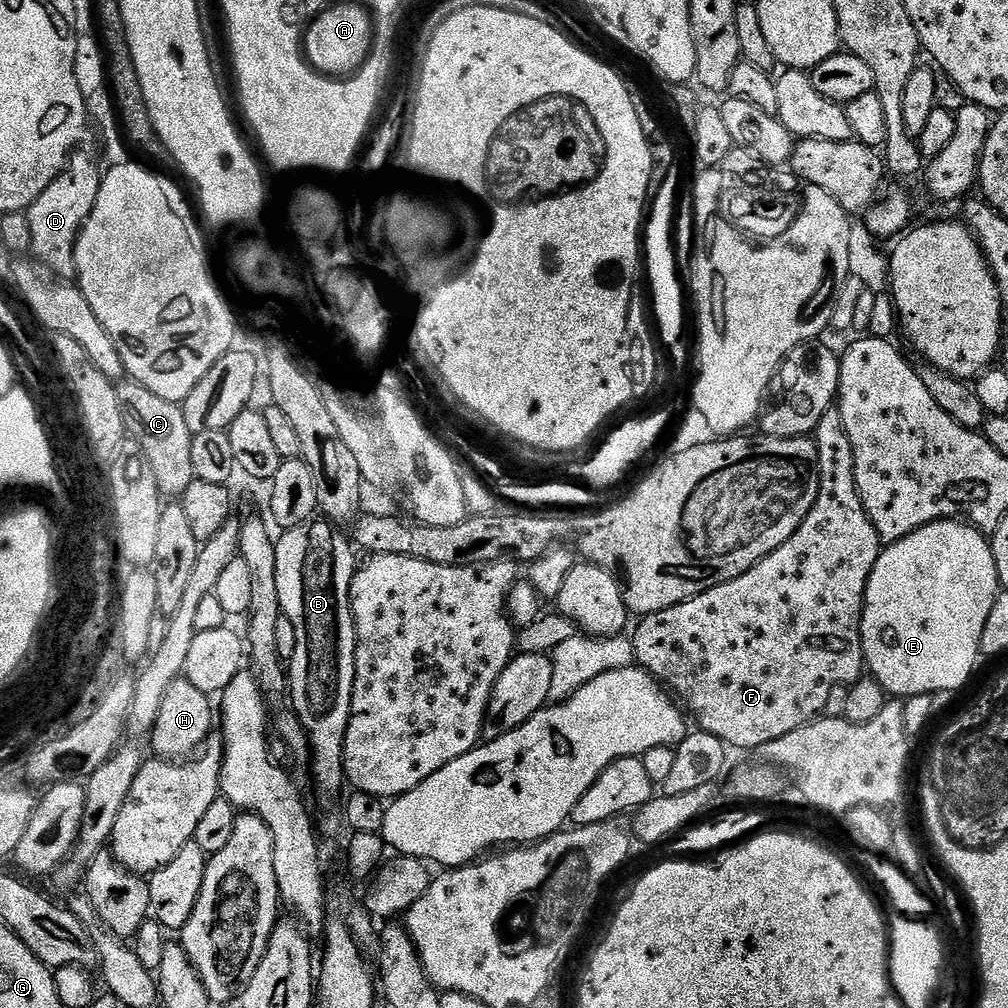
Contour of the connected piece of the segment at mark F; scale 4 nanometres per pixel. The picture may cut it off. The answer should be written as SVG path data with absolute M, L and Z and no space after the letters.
M833 406L826 414L822 414L822 422L818 422L814 433L816 449L818 450L818 498L806 514L802 526L794 530L794 534L785 544L778 546L762 562L754 565L749 572L726 582L722 586L714 586L678 606L670 606L670 610L662 610L658 614L650 614L639 621L636 633L631 633L630 639L636 655L635 663L645 672L655 676L665 689L689 713L696 715L699 731L714 734L729 749L752 748L759 750L766 746L766 742L774 742L778 738L786 738L790 730L798 730L804 724L810 724L823 713L827 700L830 699L830 690L841 686L851 686L865 675L864 647L860 623L864 613L864 595L870 574L874 570L874 562L878 562L882 551L882 541L878 530L874 530L874 522L866 514L862 506L862 498L858 494L858 486L854 478L854 446L850 446L850 434L846 434L846 426L842 426L842 414L839 407Z

